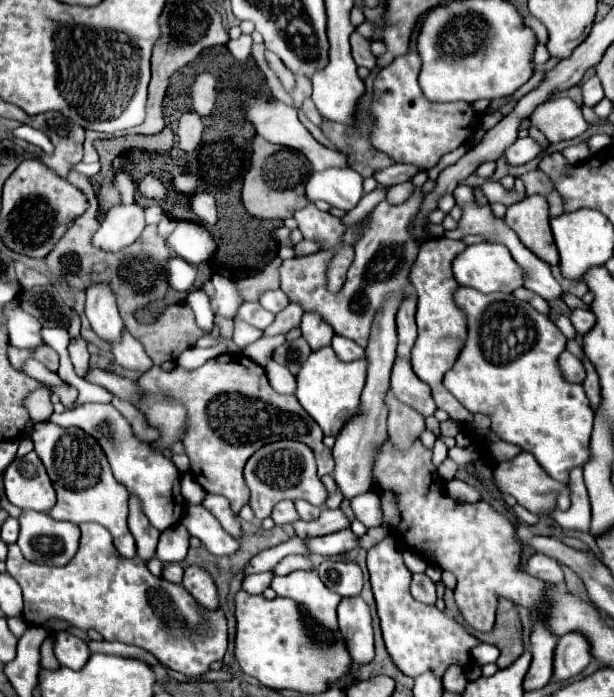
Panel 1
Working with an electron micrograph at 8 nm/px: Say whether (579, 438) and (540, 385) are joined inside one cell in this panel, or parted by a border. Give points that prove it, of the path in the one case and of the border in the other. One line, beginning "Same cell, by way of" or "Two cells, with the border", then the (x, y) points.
Same cell, by way of (548, 418)

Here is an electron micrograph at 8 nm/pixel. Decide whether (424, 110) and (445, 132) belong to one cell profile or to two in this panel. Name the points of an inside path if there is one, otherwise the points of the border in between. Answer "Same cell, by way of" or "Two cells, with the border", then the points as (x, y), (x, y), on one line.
Same cell, by way of (432, 122)

